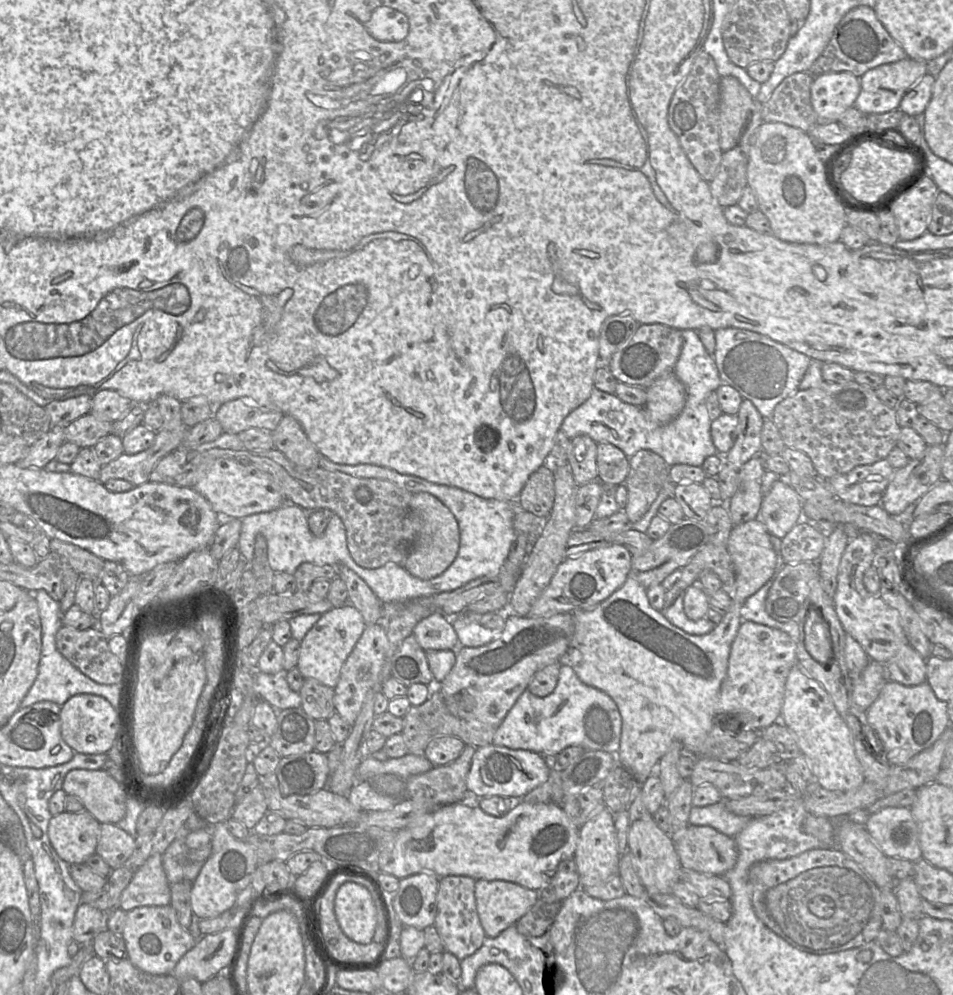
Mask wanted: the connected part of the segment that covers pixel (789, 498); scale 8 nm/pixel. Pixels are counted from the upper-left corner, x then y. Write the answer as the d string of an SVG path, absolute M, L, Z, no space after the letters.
M779 479L763 496L758 519L764 523L770 535L782 539L802 519L802 504L803 501L796 491L785 481Z

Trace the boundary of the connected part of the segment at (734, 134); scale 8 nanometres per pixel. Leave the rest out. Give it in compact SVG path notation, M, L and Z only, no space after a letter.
M733 76L720 78L719 134L723 152L740 143L743 131L752 118L754 99Z

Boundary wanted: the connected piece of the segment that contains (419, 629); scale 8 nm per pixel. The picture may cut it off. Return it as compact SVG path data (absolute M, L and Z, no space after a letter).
M436 611L419 621L412 633L425 650L452 650L458 653L463 645L459 642L450 617Z

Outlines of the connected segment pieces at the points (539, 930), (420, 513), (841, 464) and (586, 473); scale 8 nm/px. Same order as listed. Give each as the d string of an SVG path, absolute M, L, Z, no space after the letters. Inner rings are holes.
M538 899L516 923L517 931L527 937L540 937L554 922L561 909L561 902L548 903Z
M428 492L412 494L409 507L406 541L410 551L403 567L419 579L432 579L442 574L455 560L460 545L459 525L449 508Z
M824 381L817 387L798 390L776 405L771 420L785 446L804 452L811 459L817 474L827 479L848 473L857 466L885 459L890 451L897 447L901 430L895 408L891 409L884 405L871 387L854 381L844 383Z
M588 435L570 439L567 463L579 486L598 480L597 445Z

